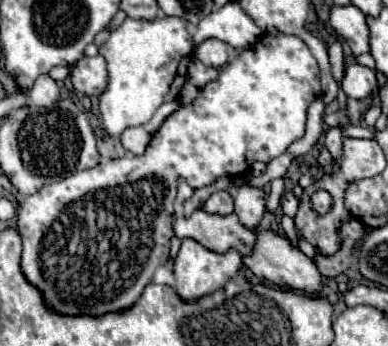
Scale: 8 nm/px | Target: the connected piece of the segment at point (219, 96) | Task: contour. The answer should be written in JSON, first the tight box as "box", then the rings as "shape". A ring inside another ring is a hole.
{"box":[19,33,321,315],"shape":[[[275,33],[275,35],[263,35],[263,39],[259,39],[251,49],[245,49],[239,57],[235,57],[231,63],[227,63],[219,75],[217,81],[207,83],[201,89],[201,95],[185,105],[179,107],[175,113],[171,113],[163,125],[159,127],[159,131],[153,135],[151,143],[147,145],[143,155],[129,155],[129,157],[121,157],[121,159],[113,159],[113,161],[105,161],[99,163],[93,169],[85,169],[79,171],[71,177],[65,177],[63,181],[57,183],[49,183],[43,189],[39,189],[37,193],[33,193],[31,197],[25,197],[19,203],[19,233],[23,237],[23,259],[21,259],[21,269],[27,277],[29,283],[33,283],[45,297],[45,303],[55,309],[57,313],[63,315],[103,315],[109,311],[121,311],[127,309],[135,303],[135,299],[141,295],[141,291],[145,289],[147,283],[151,283],[153,279],[153,271],[169,261],[169,239],[173,237],[173,201],[177,195],[177,177],[187,179],[187,183],[197,189],[197,187],[205,187],[211,185],[217,177],[221,175],[243,175],[251,171],[251,165],[255,161],[263,161],[269,163],[273,157],[279,157],[281,153],[285,153],[287,145],[299,137],[303,137],[305,131],[305,117],[307,117],[307,107],[311,101],[319,99],[321,95],[321,83],[319,83],[319,65],[317,59],[313,57],[313,53],[309,51],[309,47],[305,45],[305,41],[301,41],[295,35],[283,35],[283,33]]]}

